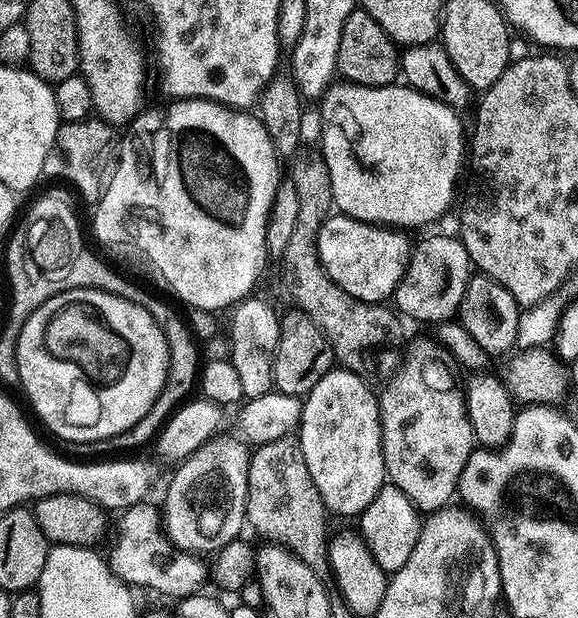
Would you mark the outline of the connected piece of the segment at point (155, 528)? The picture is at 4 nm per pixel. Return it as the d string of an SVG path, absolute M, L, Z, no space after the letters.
M151 500L139 501L137 505L123 510L119 514L120 531L116 535L116 543L112 547L110 564L112 570L129 587L141 585L144 589L157 589L168 597L183 599L201 592L200 589L210 577L210 569L203 565L201 558L194 553L177 551L164 532L162 513L150 503Z

